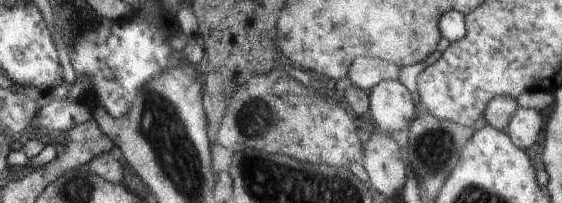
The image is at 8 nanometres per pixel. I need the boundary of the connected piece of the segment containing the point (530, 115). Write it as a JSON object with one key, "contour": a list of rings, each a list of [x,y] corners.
{"contour":[[[518,108],[508,123],[506,134],[520,149],[530,149],[539,139],[542,129],[542,116],[534,109]]]}

